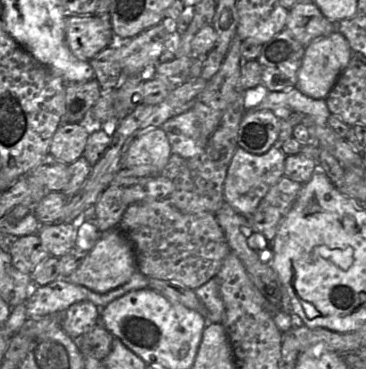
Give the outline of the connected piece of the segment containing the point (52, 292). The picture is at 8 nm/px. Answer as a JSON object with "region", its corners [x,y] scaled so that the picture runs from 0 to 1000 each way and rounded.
{"region":[[[377,732],[347,767],[290,794],[265,794],[232,775],[158,753],[93,786],[71,810],[71,846],[77,862],[175,848],[189,829],[219,816],[249,816],[276,843],[276,835],[339,797],[393,780],[404,780],[404,751]]]}

